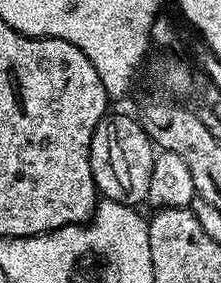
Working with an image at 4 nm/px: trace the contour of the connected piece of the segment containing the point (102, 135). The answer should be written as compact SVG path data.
M106 114L102 122L98 122L90 142L90 170L94 174L96 191L105 200L140 206L148 198L151 170L157 153L152 139L146 135L135 115L112 115Z

